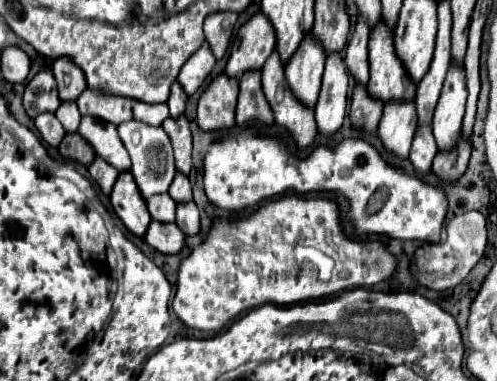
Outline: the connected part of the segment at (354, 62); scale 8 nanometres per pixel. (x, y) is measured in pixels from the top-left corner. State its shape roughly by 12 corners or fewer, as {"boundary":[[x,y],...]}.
{"boundary":[[358,18],[344,58],[348,72],[362,86],[368,82],[368,32]]}

